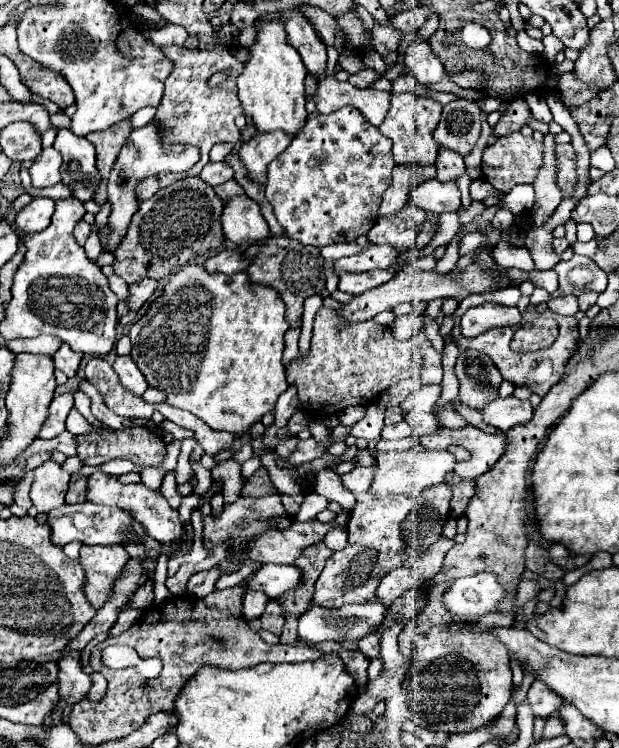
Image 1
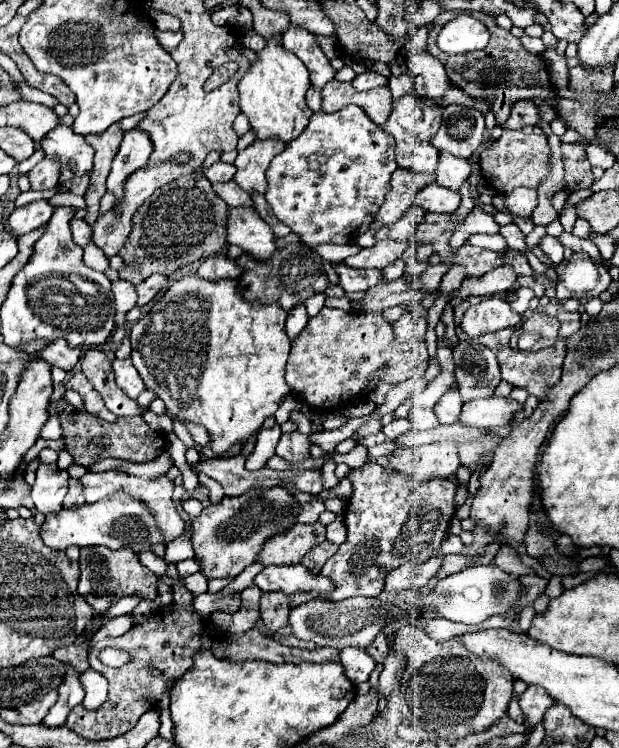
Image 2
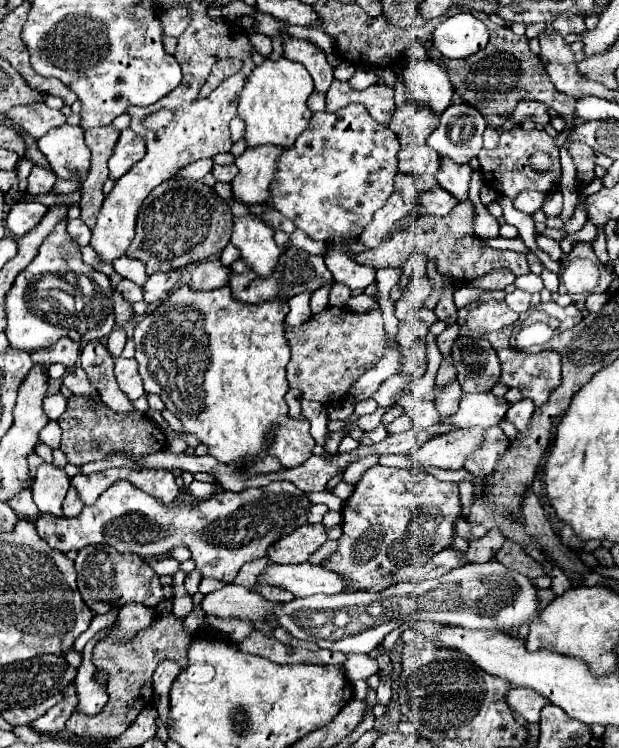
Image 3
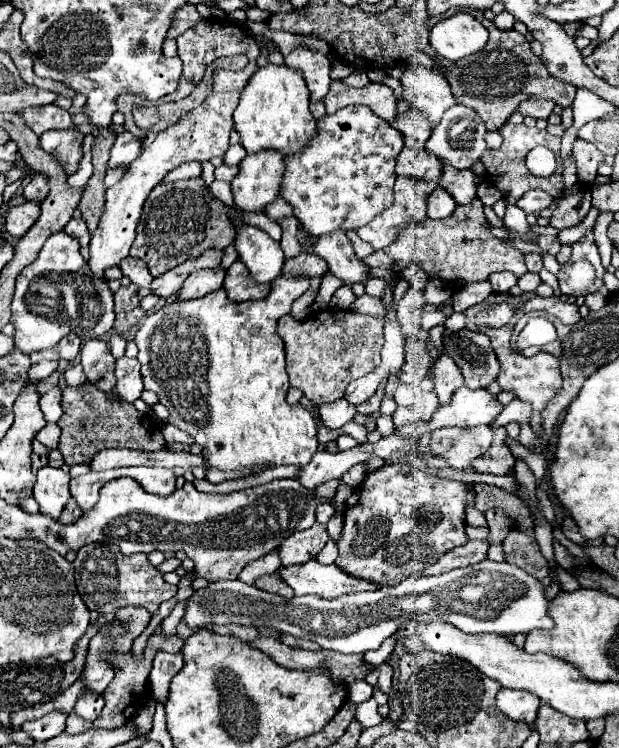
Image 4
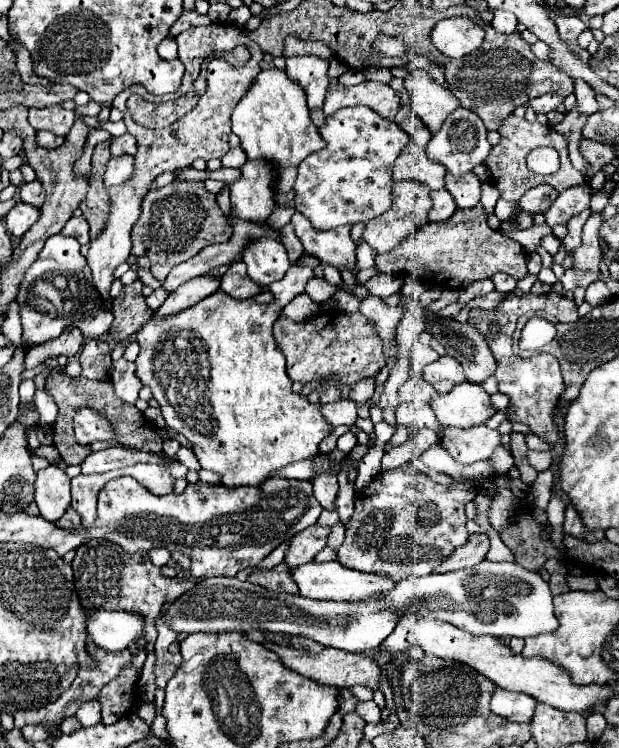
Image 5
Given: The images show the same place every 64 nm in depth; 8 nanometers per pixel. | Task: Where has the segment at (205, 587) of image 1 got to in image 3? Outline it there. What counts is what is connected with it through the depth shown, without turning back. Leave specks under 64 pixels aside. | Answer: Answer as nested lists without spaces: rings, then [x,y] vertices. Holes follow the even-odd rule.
[[[190,572],[190,574],[186,576],[186,580],[184,580],[184,588],[186,588],[186,592],[188,592],[190,596],[194,596],[194,594],[198,592],[198,584],[200,584],[200,580],[202,580],[200,572]]]

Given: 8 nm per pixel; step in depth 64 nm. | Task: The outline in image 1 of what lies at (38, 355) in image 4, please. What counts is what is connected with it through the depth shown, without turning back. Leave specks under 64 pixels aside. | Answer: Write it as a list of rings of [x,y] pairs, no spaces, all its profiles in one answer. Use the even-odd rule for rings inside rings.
[[[62,342],[62,346],[52,354],[52,360],[54,360],[54,366],[58,370],[62,370],[68,378],[72,378],[76,374],[76,370],[78,370],[78,364],[80,364],[82,356],[80,356],[80,352],[72,352],[68,348],[68,344]]]

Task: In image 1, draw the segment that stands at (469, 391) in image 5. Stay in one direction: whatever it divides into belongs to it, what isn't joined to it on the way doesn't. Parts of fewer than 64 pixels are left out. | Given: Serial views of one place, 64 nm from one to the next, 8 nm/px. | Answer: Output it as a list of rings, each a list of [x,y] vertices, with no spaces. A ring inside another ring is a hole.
[[[514,396],[492,400],[492,404],[486,404],[478,410],[482,414],[482,420],[486,424],[492,424],[506,432],[508,428],[516,424],[526,424],[532,418],[532,406],[528,400],[518,400]]]

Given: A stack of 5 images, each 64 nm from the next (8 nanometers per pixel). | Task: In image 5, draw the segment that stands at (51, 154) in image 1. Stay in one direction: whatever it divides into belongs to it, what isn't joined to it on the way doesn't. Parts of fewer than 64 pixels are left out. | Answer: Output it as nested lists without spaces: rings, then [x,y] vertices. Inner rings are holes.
[[[38,180],[30,182],[30,184],[24,184],[20,188],[20,200],[34,206],[34,208],[42,208],[44,204],[44,190],[42,190],[42,184]]]

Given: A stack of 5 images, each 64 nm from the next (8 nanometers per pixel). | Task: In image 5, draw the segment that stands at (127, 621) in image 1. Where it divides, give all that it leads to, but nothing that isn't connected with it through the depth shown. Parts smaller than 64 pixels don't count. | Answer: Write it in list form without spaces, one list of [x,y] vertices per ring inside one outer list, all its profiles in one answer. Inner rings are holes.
[[[90,700],[88,704],[84,704],[84,706],[76,712],[76,718],[80,720],[80,724],[82,724],[84,728],[100,724],[100,704],[96,704],[96,700]]]

